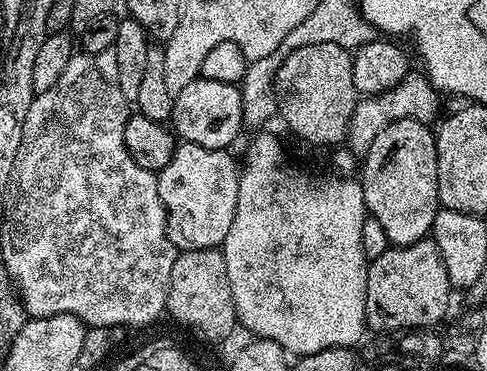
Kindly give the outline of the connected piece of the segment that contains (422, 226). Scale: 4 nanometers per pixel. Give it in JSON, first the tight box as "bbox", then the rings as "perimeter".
{"bbox":[363,118,441,246],"perimeter":[[[413,118],[386,124],[368,153],[363,155],[364,208],[382,224],[392,246],[409,246],[432,233],[434,216],[441,210],[438,196],[438,152],[433,127]]]}

